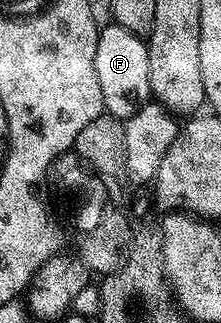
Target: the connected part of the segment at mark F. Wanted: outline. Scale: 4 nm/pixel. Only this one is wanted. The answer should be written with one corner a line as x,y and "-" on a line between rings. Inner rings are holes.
113,22
107,24
107,28
105,25
98,33
96,82
100,82
105,115
125,122
152,100
148,78
148,44
143,37
132,34
132,30
124,30
124,26

